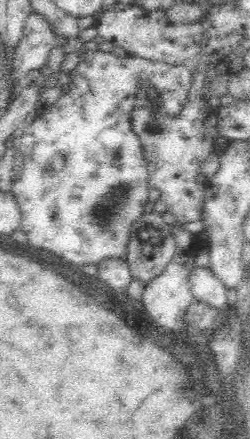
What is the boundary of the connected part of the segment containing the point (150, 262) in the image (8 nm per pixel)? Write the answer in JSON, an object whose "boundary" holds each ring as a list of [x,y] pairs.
{"boundary":[[[130,232],[125,250],[125,258],[129,263],[132,278],[147,282],[155,278],[166,264],[173,259],[176,244],[173,236],[161,240],[159,244],[145,244]]]}

